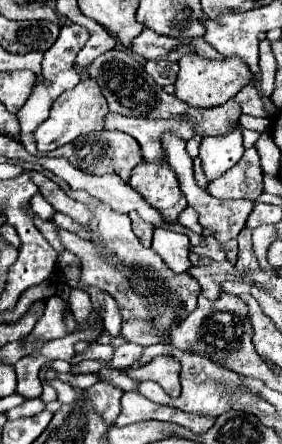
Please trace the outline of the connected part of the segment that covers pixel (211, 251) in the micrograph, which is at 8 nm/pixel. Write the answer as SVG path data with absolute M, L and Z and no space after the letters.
M202 237L204 238L205 243L202 246L190 245L190 251L195 252L202 257L209 257L215 261L226 260L226 253L222 249L220 243L218 243L214 237Z

